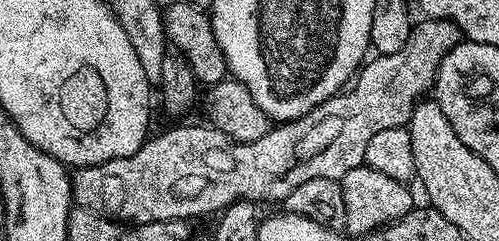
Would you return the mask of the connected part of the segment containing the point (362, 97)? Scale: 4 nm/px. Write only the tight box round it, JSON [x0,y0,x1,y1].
[72,18,463,224]

